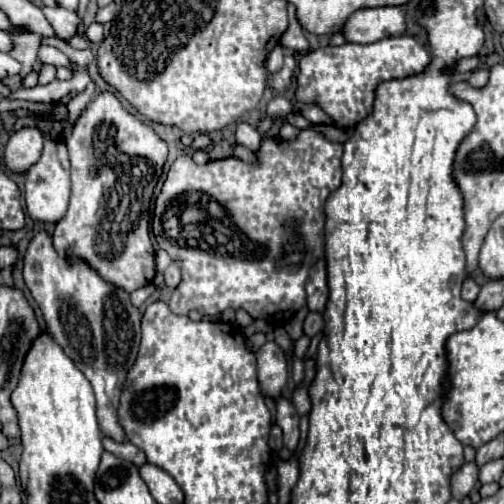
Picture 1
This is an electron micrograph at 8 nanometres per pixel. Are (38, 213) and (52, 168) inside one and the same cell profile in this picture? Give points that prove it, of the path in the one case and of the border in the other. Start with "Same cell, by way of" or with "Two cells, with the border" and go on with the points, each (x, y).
Same cell, by way of (48, 209)

